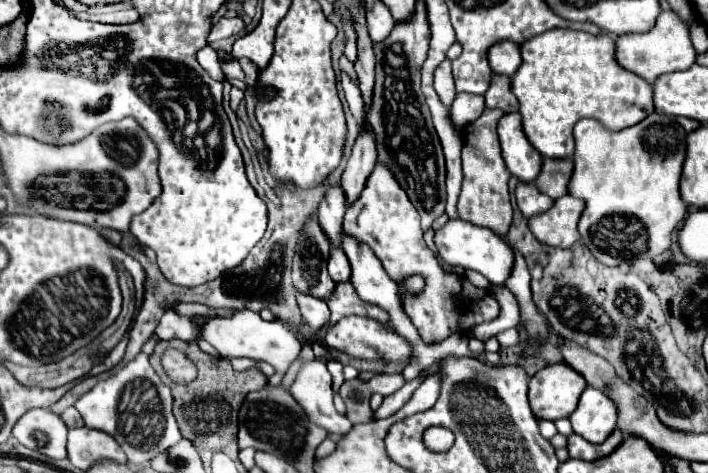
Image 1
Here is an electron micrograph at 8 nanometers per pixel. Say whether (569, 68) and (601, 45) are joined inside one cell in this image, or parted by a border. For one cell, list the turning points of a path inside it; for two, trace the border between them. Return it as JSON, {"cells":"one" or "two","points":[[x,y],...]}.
{"cells":"one","points":[[581,53]]}

